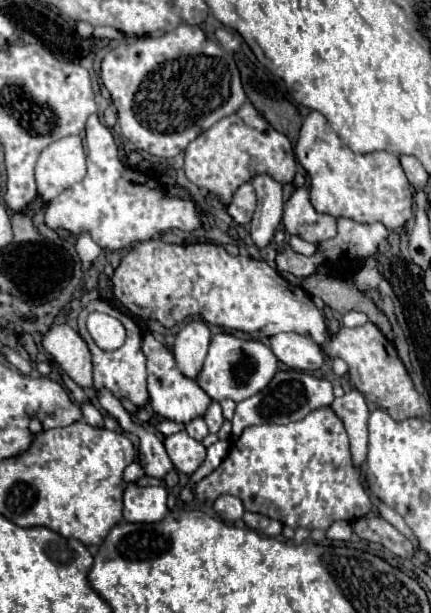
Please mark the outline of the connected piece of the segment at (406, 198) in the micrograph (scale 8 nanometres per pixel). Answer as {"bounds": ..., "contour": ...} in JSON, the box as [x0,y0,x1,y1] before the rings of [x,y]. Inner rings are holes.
{"bounds":[295,111,413,231],"contour":[[[311,111],[305,117],[295,145],[295,157],[309,175],[311,205],[317,213],[349,217],[357,223],[379,221],[389,231],[403,227],[413,217],[413,191],[399,157],[385,151],[355,155],[319,111]]]}

